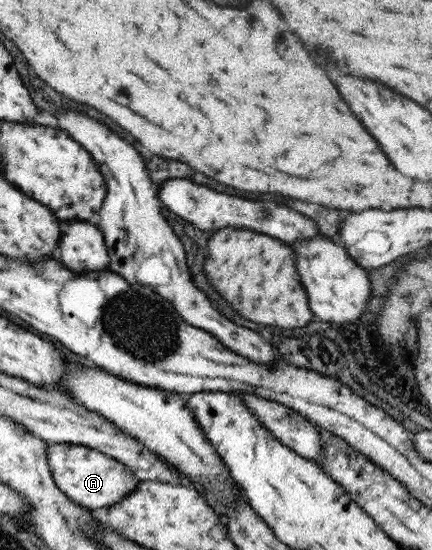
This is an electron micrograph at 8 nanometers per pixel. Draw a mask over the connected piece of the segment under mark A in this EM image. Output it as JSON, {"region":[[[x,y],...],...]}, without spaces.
{"region":[[[49,444],[45,450],[45,457],[51,478],[60,492],[74,505],[89,511],[102,507],[107,509],[115,505],[122,497],[129,495],[140,482],[119,461],[81,445]]]}

